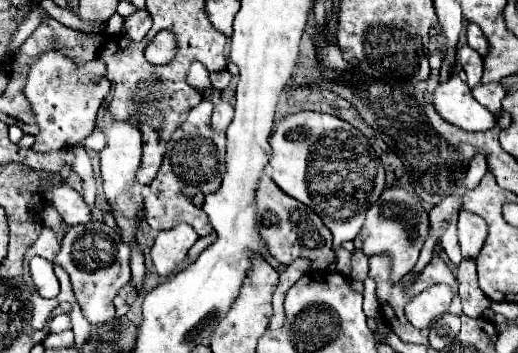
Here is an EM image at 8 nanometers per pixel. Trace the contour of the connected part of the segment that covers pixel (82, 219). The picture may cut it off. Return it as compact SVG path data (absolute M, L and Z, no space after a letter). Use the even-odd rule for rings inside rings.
M68 185L54 187L52 193L52 205L58 209L66 225L78 225L78 223L88 223L90 217L90 207L84 203L82 195L74 191Z

